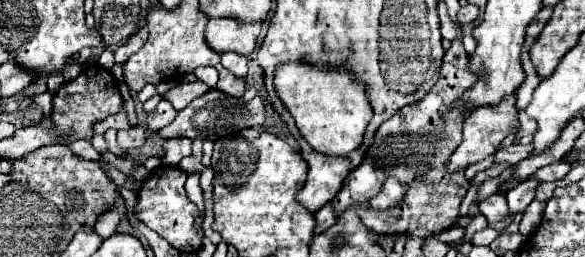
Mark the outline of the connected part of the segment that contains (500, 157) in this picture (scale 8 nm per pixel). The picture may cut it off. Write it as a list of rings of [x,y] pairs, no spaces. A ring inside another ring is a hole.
[[[511,144],[511,146],[505,146],[505,148],[499,148],[495,152],[495,164],[501,164],[501,162],[509,162],[509,164],[517,164],[521,162],[523,158],[529,156],[529,146],[521,146],[521,144]]]

